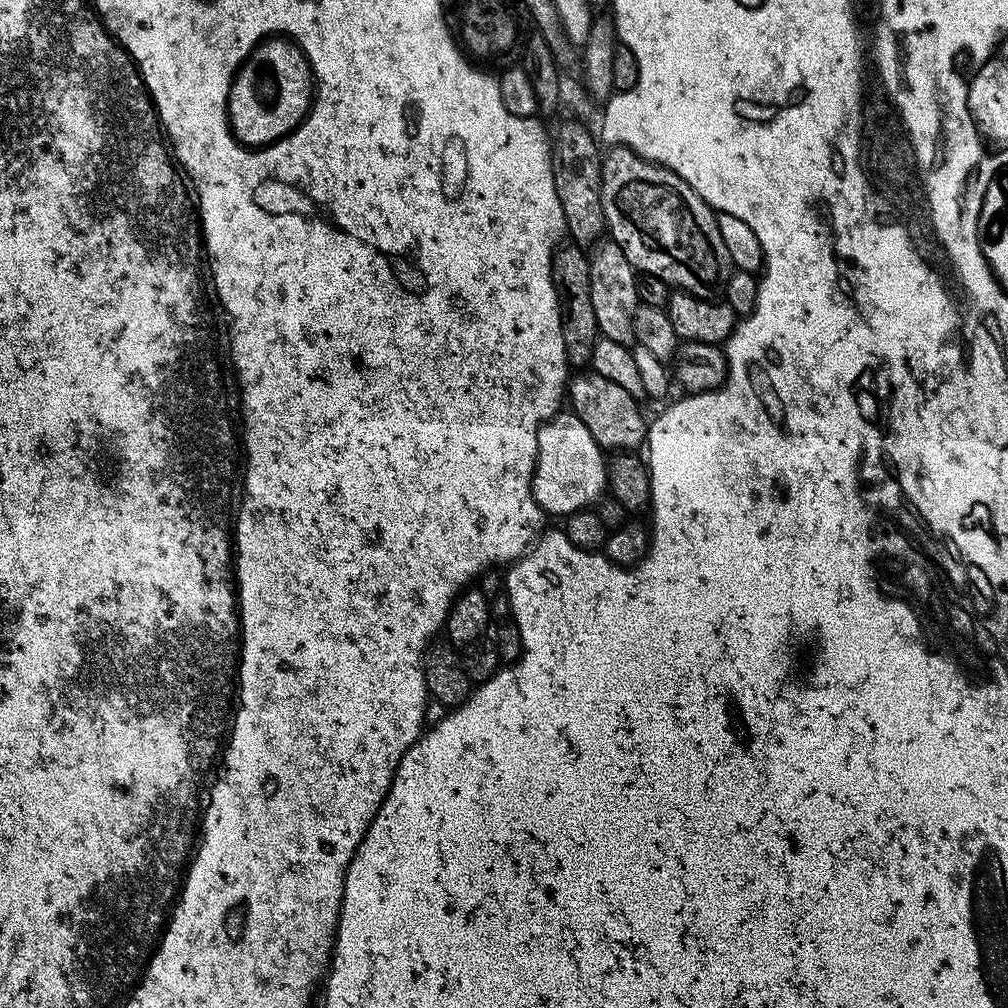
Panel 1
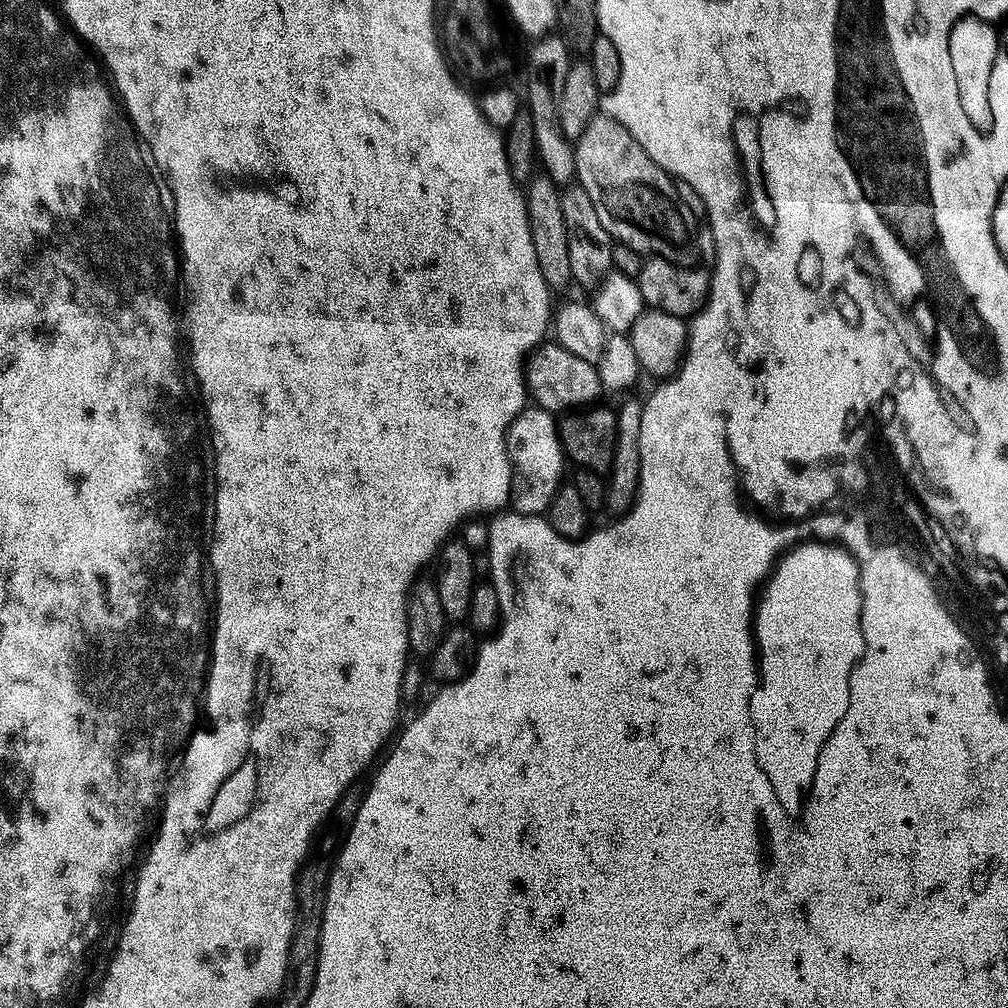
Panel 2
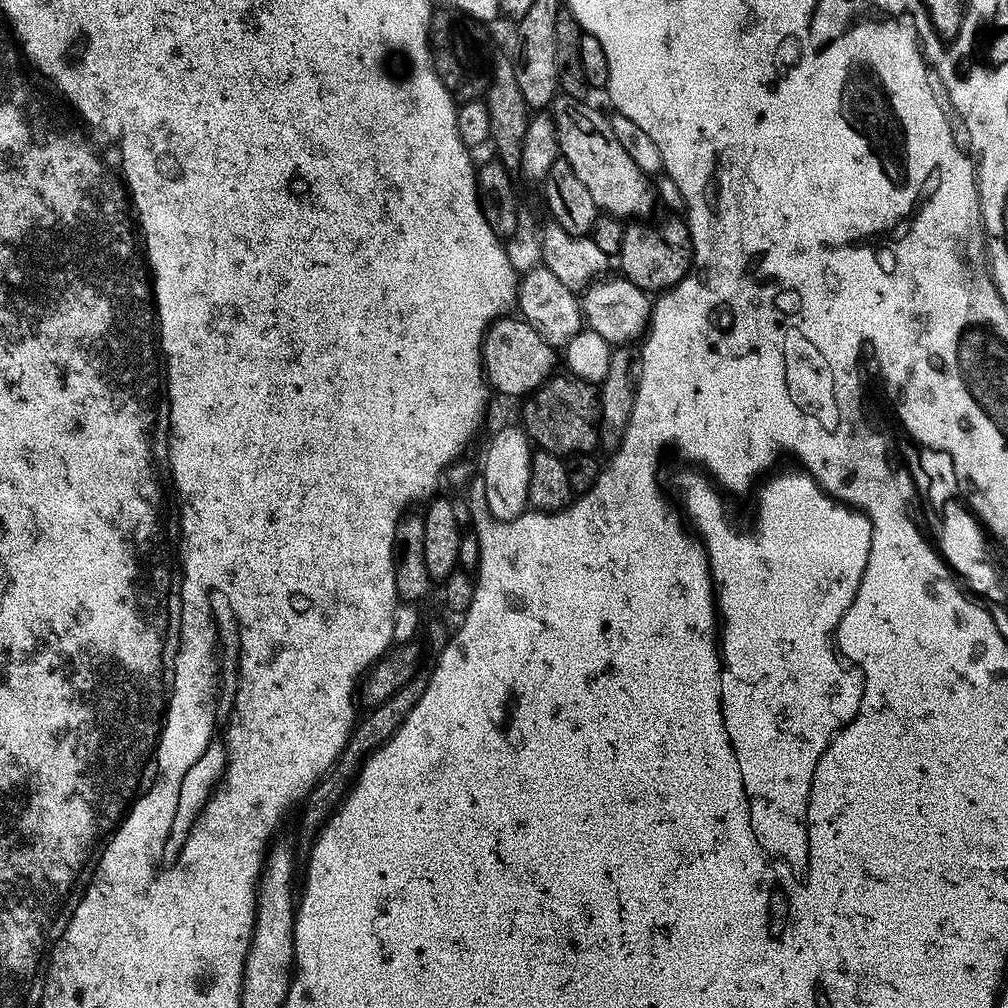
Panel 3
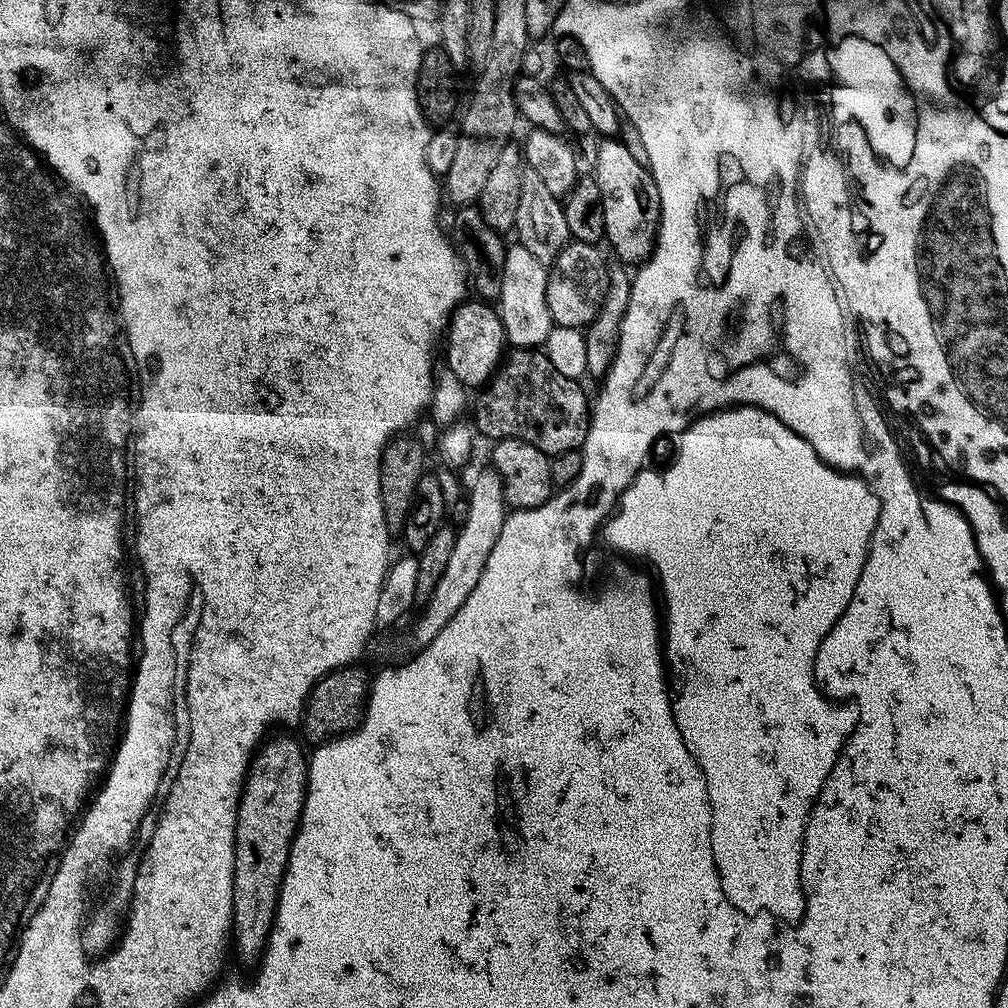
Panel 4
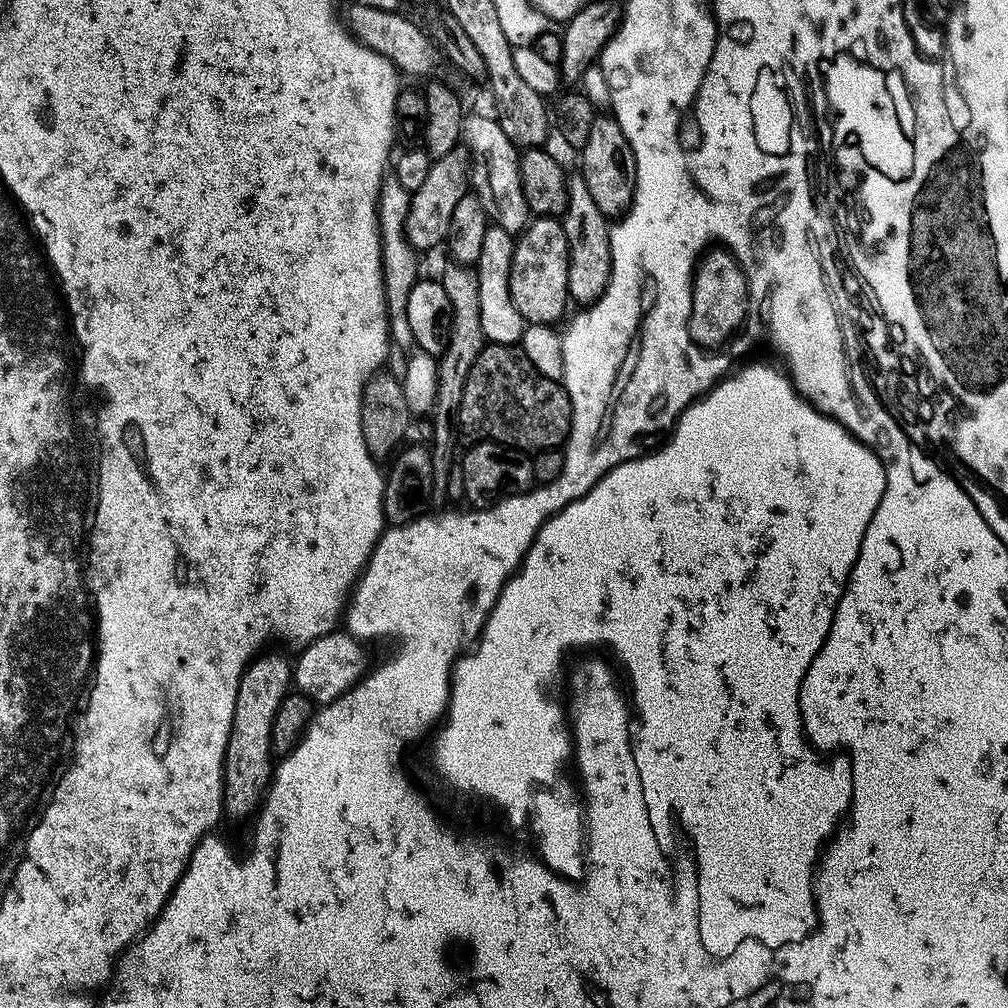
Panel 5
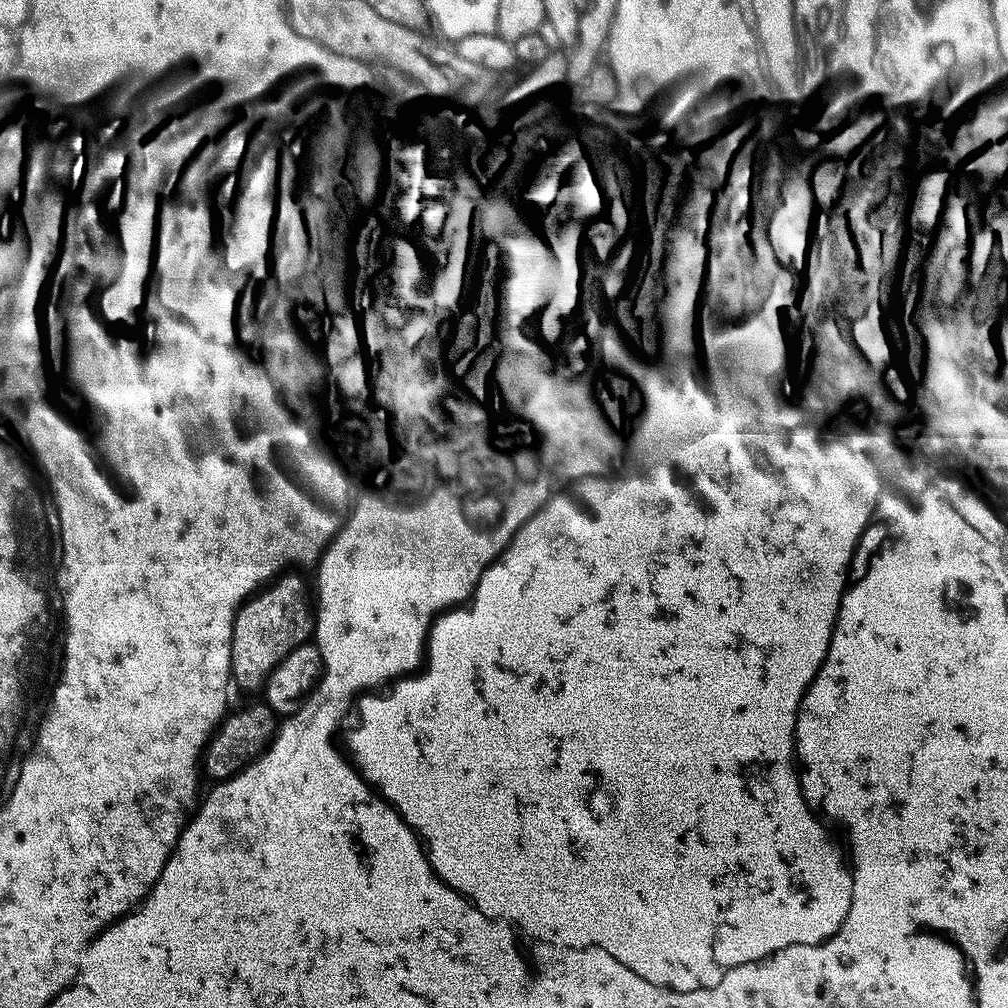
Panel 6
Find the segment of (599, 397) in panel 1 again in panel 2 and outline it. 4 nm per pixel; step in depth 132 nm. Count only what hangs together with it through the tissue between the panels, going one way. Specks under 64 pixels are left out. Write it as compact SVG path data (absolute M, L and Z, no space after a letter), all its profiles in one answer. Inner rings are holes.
M557 342L548 343L541 343L536 351L529 355L524 370L524 383L535 407L560 414L568 409L576 410L581 406L595 405L599 401L596 399L599 398L600 392L605 391L597 365L570 354L569 350Z

